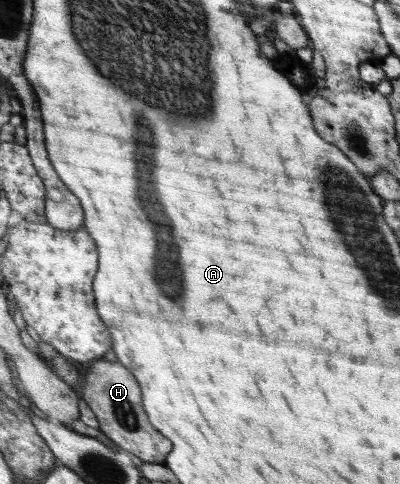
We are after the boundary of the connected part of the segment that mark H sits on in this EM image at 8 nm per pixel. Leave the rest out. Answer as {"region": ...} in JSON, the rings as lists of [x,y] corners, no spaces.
{"region":[[[106,359],[93,362],[87,367],[80,397],[96,415],[102,434],[122,449],[148,463],[162,464],[168,458],[172,442],[148,421],[141,385],[127,366]]]}

